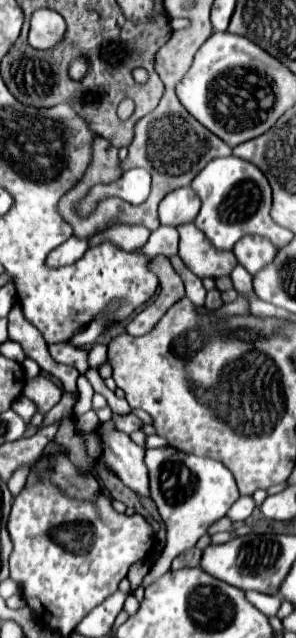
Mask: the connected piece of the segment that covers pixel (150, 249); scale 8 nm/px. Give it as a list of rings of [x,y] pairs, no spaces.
[[[158,227],[150,235],[150,239],[146,241],[146,245],[142,245],[144,255],[166,255],[172,257],[178,253],[179,233],[175,227]]]

